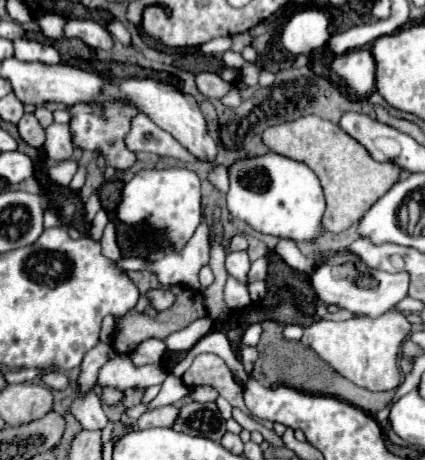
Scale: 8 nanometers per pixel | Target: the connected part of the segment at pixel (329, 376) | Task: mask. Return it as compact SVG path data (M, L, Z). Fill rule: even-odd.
M266 320L262 322L262 336L258 342L258 360L254 364L252 370L252 378L256 378L258 382L266 384L266 386L290 386L302 392L310 392L310 394L324 394L324 396L336 396L340 400L350 402L356 408L362 408L364 412L376 414L380 408L384 408L392 398L394 392L370 392L366 388L360 388L356 384L352 384L350 380L346 380L344 376L340 376L338 372L334 372L318 354L314 354L308 346L304 346L302 342L288 342L282 338L282 324L274 322L274 320Z

